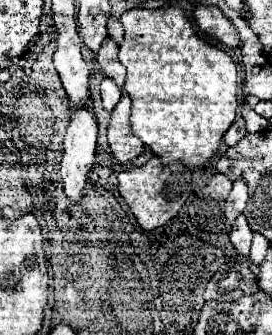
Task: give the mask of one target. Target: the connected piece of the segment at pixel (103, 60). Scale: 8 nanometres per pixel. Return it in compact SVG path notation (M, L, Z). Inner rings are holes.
M105 38L103 44L101 44L101 50L97 52L97 62L99 62L103 74L107 78L111 78L119 88L123 88L123 84L125 84L125 66L119 62L117 50L119 50L119 46L111 38Z

